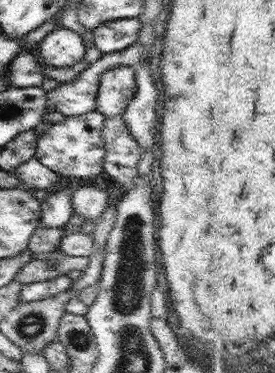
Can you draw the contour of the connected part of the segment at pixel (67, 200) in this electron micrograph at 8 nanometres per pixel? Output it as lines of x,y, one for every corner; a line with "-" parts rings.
64,188
60,192
48,194
41,202
41,224
48,228
60,228
70,220
73,213
72,188

